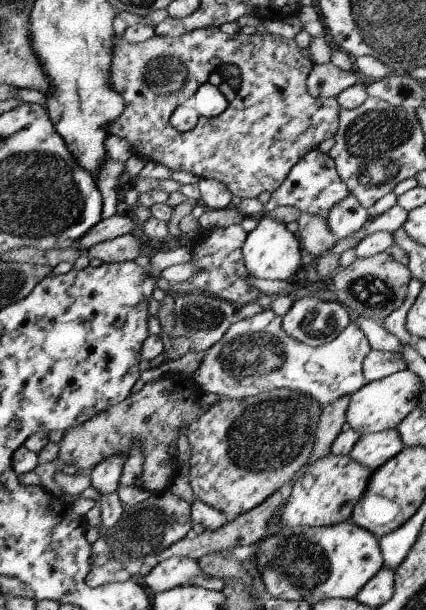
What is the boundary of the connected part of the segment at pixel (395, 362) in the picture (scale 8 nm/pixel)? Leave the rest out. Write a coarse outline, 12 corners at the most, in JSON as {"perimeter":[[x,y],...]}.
{"perimeter":[[370,350],[362,363],[365,384],[406,370],[399,353]]}

